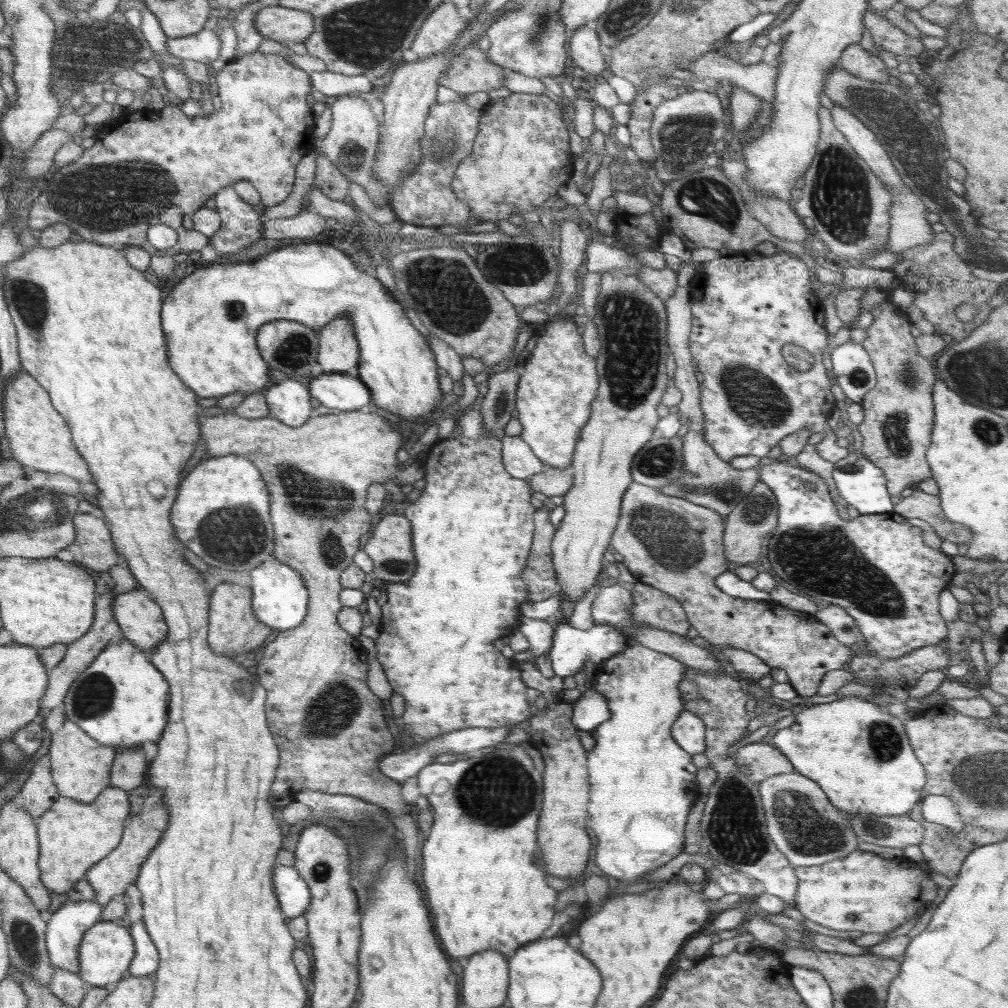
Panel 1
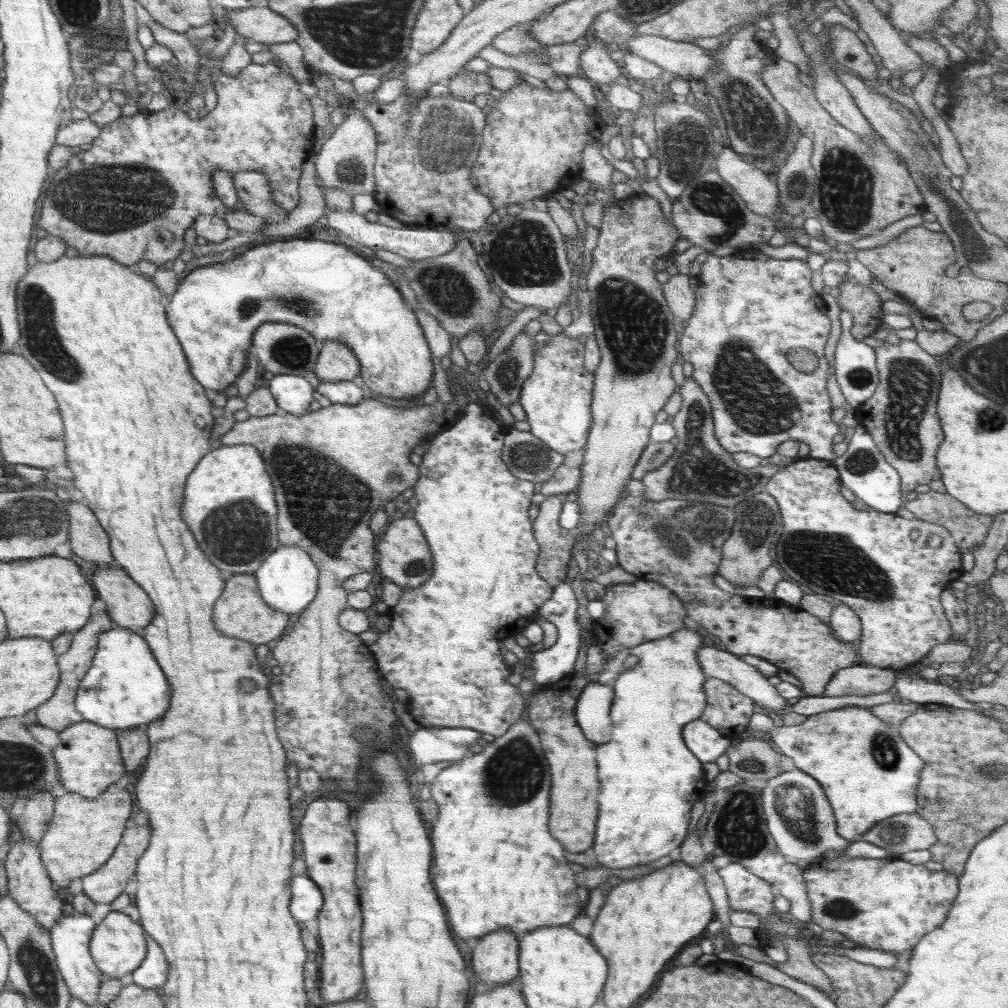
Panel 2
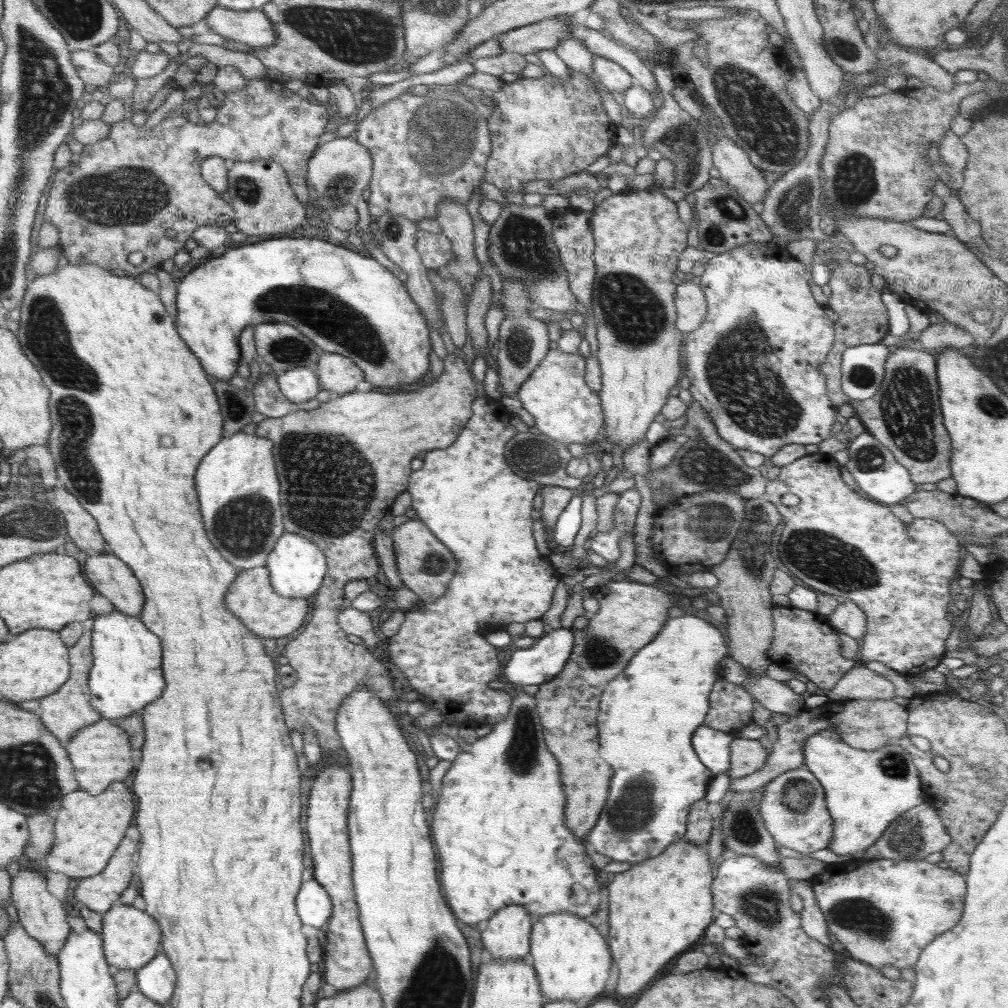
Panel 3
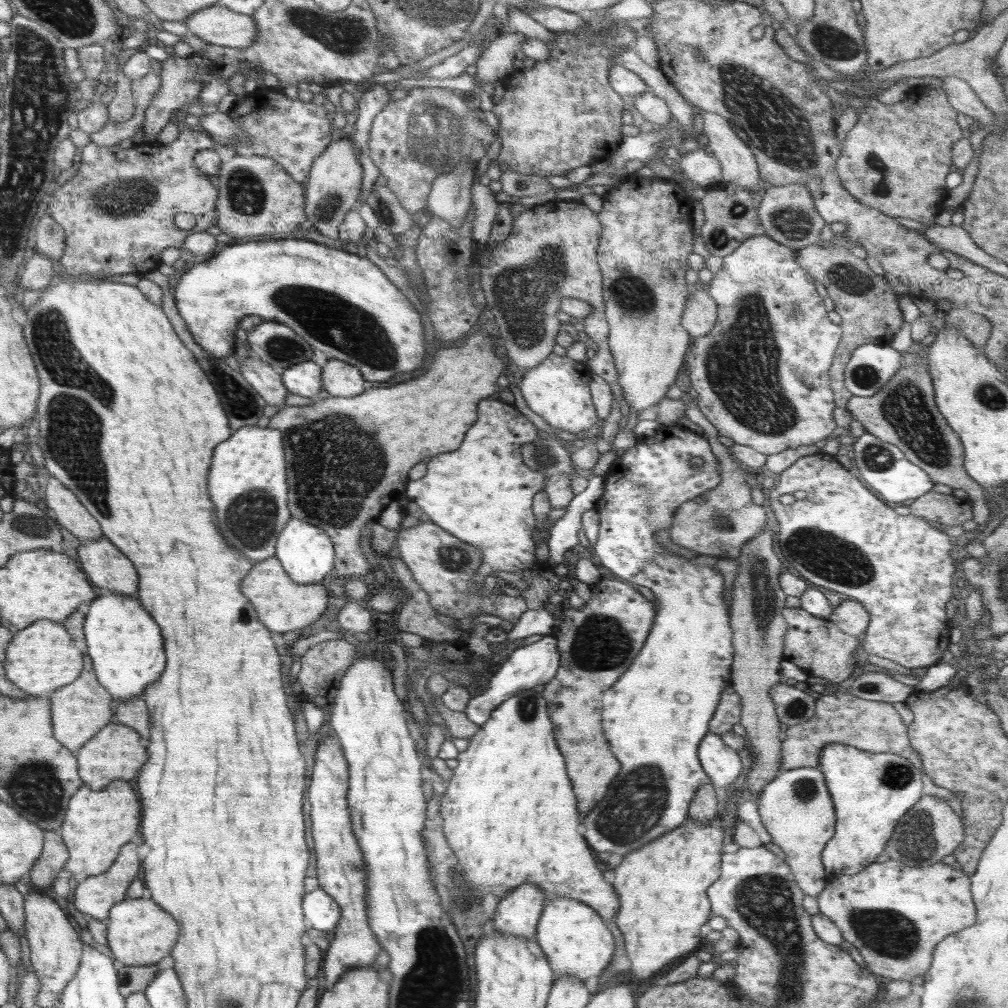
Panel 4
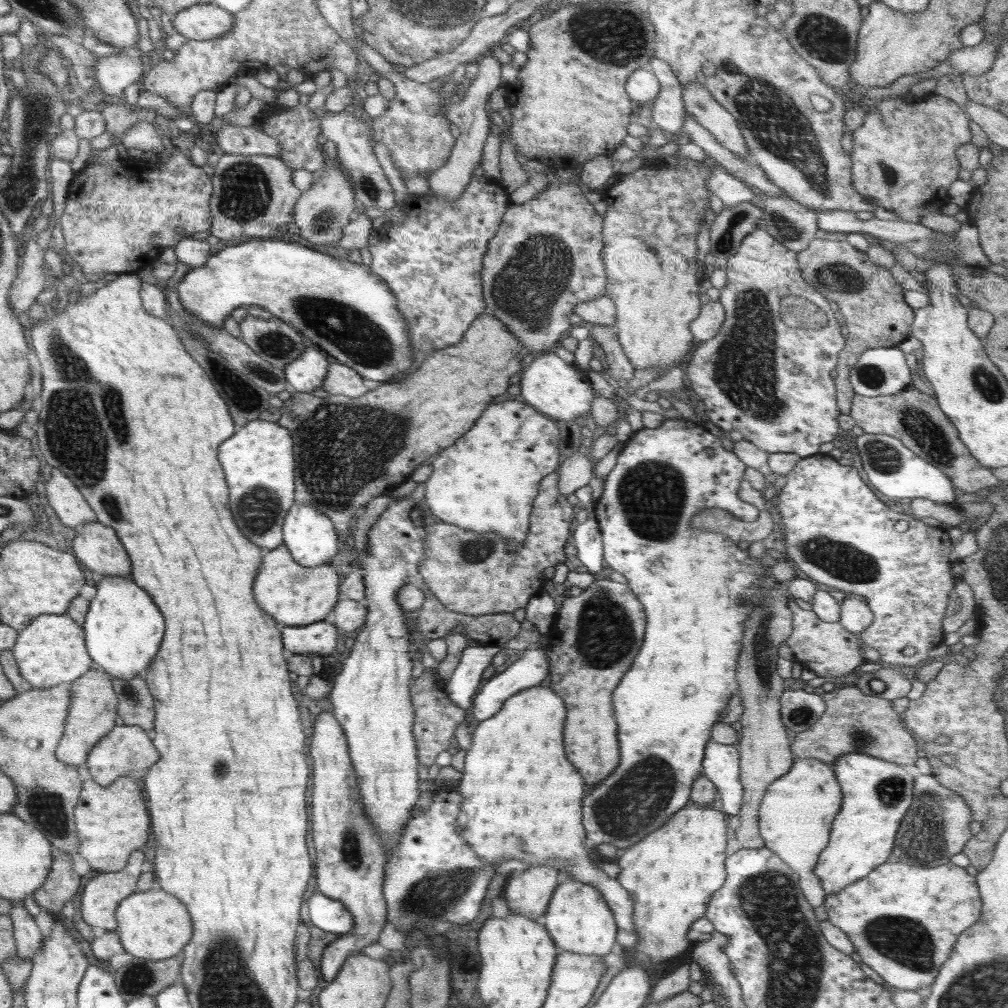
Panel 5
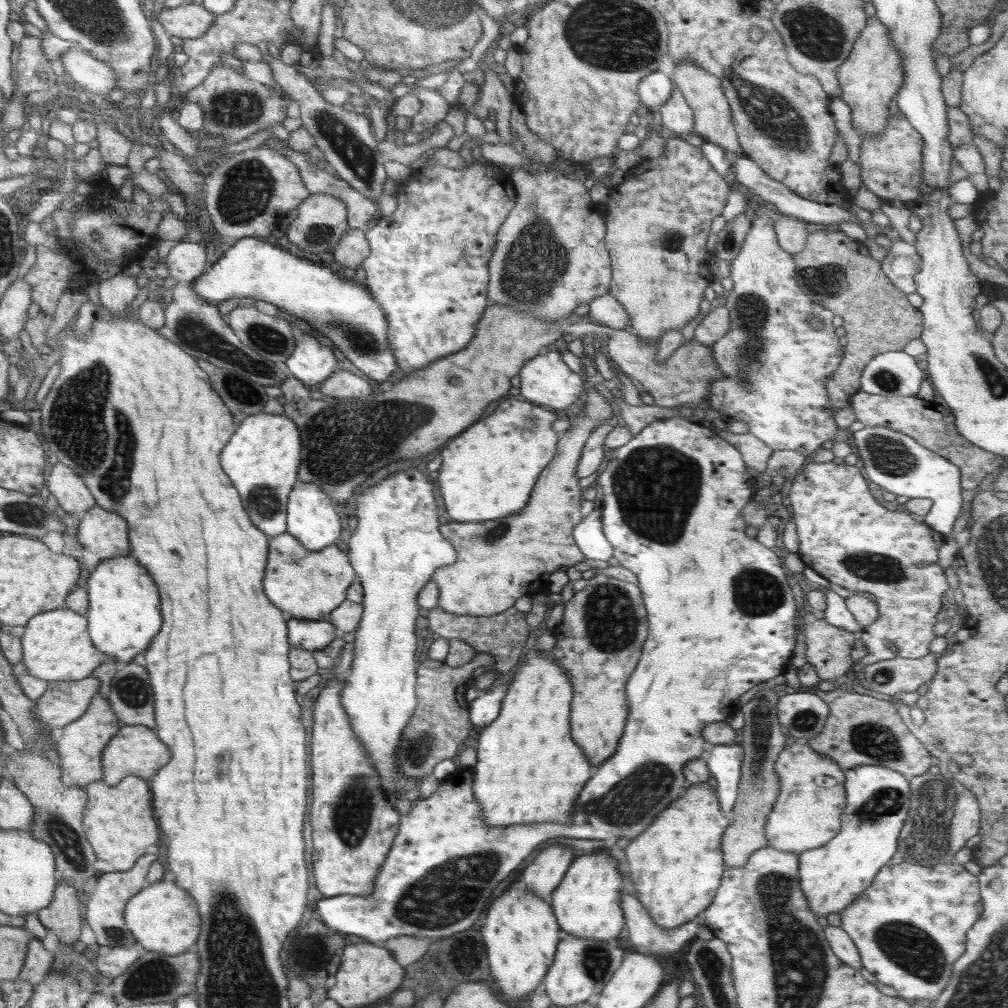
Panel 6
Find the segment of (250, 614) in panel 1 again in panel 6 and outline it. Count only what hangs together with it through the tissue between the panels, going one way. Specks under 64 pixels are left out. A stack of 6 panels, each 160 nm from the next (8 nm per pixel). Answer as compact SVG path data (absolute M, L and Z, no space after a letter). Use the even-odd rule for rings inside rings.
M288 532L268 537L268 556L263 589L269 601L287 617L297 619L325 619L344 599L346 591L354 582L355 570L347 554L338 545L310 552Z

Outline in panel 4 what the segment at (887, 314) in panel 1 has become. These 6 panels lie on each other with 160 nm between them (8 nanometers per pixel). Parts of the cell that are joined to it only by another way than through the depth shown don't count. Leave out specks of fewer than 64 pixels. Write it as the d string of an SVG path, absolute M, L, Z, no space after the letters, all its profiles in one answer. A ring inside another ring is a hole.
M921 360L911 367L903 365L898 372L880 389L876 395L870 397L853 396L845 407L856 421L866 429L866 433L897 446L903 456L924 470L935 482L961 488L974 501L973 520L978 524L978 530L966 539L976 538L978 531L985 528L988 522L988 500L984 496L984 487L969 478L964 470L964 448L960 437L942 417L934 404L935 395L931 376L926 364Z

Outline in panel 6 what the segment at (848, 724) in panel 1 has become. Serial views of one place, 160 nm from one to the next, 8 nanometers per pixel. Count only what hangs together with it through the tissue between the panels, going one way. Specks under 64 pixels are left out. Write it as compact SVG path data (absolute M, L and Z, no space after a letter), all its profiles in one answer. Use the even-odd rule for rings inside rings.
M884 766L848 768L845 771L844 786L847 803L840 817L838 834L822 848L798 854L800 889L804 893L810 913L814 913L816 918L826 918L830 914L844 911L856 900L858 894L864 893L872 885L874 876L896 854L897 840L911 805L909 778Z

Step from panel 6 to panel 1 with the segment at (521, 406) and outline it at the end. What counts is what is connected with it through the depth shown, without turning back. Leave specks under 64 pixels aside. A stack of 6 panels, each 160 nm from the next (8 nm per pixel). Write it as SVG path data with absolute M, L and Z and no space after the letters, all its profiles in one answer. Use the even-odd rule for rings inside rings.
M470 410L470 412L463 413L458 418L458 426L460 427L460 436L458 437L446 437L441 438L436 441L436 443L429 449L428 458L426 458L425 463L422 464L425 475L423 478L426 480L426 485L424 489L421 490L420 497L414 501L414 503L407 503L403 505L400 509L401 513L411 522L410 526L412 528L412 546L413 551L417 560L417 567L414 573L414 576L402 583L389 583L387 585L387 602L383 606L381 606L381 624L380 624L380 636L375 640L375 649L376 649L376 660L382 665L383 672L392 687L392 690L396 692L396 694L400 694L400 696L404 696L406 698L406 710L404 710L404 714L402 714L402 722L404 722L404 726L401 726L406 732L406 734L418 734L426 741L430 740L434 737L439 737L440 735L451 733L455 730L467 729L467 728L498 728L499 726L513 726L513 724L526 724L528 719L534 714L533 704L528 702L526 699L526 689L527 686L522 682L521 679L521 671L518 668L514 668L514 666L510 665L511 659L504 657L500 651L498 651L494 646L494 641L498 640L498 638L504 638L505 636L514 637L517 635L517 627L519 624L519 608L523 603L527 601L529 598L529 592L527 591L527 586L525 582L521 579L520 573L525 569L527 565L527 558L531 549L532 538L534 533L534 524L533 524L533 516L535 513L535 508L530 504L530 498L532 498L532 488L529 485L529 481L527 479L517 479L514 478L511 474L504 469L502 458L501 458L501 448L502 443L500 439L496 437L482 437L484 432L482 432L482 418L480 418L480 411L478 410Z

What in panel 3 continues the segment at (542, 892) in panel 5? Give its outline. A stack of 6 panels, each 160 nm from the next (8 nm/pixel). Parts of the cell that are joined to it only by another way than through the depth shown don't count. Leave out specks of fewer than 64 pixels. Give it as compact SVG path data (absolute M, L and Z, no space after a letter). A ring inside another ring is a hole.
M506 906L488 919L486 929L481 933L482 948L497 961L520 961L530 953L530 932L534 919L528 916L524 906Z

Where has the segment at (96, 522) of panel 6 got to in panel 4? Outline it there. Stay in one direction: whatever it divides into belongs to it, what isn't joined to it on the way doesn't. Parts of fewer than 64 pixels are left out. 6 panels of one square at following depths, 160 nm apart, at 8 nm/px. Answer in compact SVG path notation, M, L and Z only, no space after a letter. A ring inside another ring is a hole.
M105 537L81 542L77 553L84 572L104 592L115 592L136 597L139 575L134 563L120 554L115 543Z

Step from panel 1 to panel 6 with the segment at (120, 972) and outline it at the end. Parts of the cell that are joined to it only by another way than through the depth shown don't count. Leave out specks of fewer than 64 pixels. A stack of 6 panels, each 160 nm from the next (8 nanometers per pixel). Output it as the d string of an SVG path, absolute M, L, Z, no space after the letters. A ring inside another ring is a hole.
M158 881L136 893L127 903L124 919L134 940L148 952L176 956L187 953L200 934L199 908L190 893L176 886L174 881Z

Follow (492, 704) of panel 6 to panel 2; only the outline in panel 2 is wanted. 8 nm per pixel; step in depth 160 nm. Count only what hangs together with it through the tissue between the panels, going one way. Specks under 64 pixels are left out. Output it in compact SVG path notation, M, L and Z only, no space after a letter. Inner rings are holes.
M562 581L557 587L553 588L552 596L537 610L536 617L542 617L552 622L557 628L556 642L549 647L532 647L528 657L512 666L513 673L532 672L531 680L540 687L549 687L556 681L572 674L576 666L578 647L580 645L579 624L576 621L578 604L574 591L570 584Z

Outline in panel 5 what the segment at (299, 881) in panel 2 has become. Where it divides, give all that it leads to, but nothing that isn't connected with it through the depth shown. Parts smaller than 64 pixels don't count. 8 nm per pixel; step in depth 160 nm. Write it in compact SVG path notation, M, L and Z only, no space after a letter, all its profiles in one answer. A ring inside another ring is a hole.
M322 893L313 894L308 902L308 910L311 923L325 932L342 936L353 929L352 914L346 910L344 904Z

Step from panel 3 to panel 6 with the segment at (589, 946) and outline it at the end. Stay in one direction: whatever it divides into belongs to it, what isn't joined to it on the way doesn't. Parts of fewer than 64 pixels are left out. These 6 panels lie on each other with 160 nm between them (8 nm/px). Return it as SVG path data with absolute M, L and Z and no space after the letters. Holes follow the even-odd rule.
M609 849L586 852L576 856L560 885L548 899L563 935L588 938L596 942L618 939L624 928L624 912L620 908L624 876L618 870L617 861Z

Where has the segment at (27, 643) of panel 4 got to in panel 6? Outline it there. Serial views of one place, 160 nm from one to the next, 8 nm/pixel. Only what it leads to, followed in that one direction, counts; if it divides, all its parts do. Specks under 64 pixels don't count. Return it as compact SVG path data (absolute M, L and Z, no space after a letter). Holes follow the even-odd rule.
M68 608L46 611L32 617L19 630L26 672L36 679L41 678L48 682L76 681L90 676L104 662L106 654L99 651L91 641L90 624L86 624L86 617Z

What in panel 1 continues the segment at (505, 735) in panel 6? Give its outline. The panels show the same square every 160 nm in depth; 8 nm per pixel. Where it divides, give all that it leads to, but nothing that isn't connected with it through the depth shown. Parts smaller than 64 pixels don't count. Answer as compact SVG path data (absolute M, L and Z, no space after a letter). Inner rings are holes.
M514 745L510 750L501 749L494 746L486 751L480 750L475 755L464 760L457 760L452 763L434 762L422 768L416 775L418 778L418 788L420 794L428 799L430 806L433 808L433 823L430 827L427 839L422 846L422 882L426 888L426 900L428 904L428 912L431 921L436 926L436 934L442 942L444 954L450 954L450 958L462 958L462 956L470 957L473 954L484 952L484 950L496 950L505 954L510 958L512 954L542 938L544 931L550 926L550 922L554 918L556 912L556 901L558 901L559 893L552 888L548 888L546 884L546 872L543 864L541 864L540 850L537 843L537 828L539 814L543 805L543 773L539 772L532 763L532 758L524 751L520 745Z

